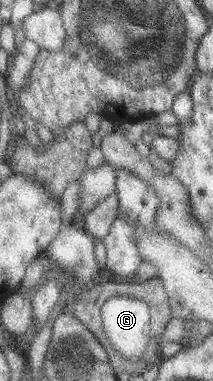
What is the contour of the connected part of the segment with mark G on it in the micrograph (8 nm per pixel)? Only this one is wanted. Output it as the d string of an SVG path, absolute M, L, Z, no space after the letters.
M127 296L110 297L101 306L101 325L110 344L128 362L137 361L151 333L148 305Z

